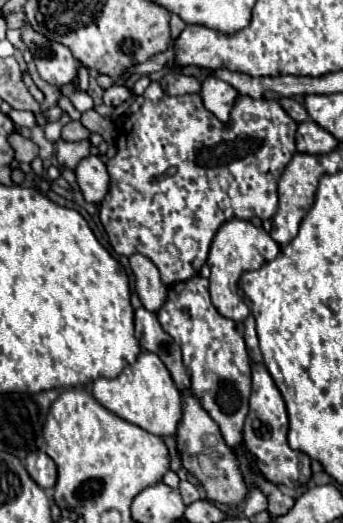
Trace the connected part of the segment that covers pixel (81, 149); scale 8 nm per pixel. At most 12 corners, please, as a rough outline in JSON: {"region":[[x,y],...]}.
{"region":[[65,141],[55,143],[59,165],[75,169],[89,155],[91,143]]}

